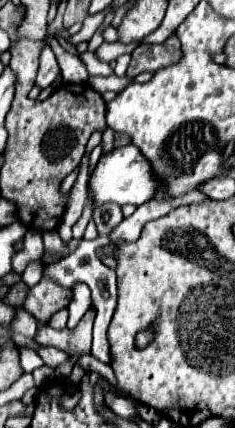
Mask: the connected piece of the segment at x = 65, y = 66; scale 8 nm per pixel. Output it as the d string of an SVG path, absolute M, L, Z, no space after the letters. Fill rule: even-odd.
M49 37L47 44L51 47L51 49L53 49L53 52L56 55L64 82L87 82L89 74L85 64L76 55L66 51L54 37Z

